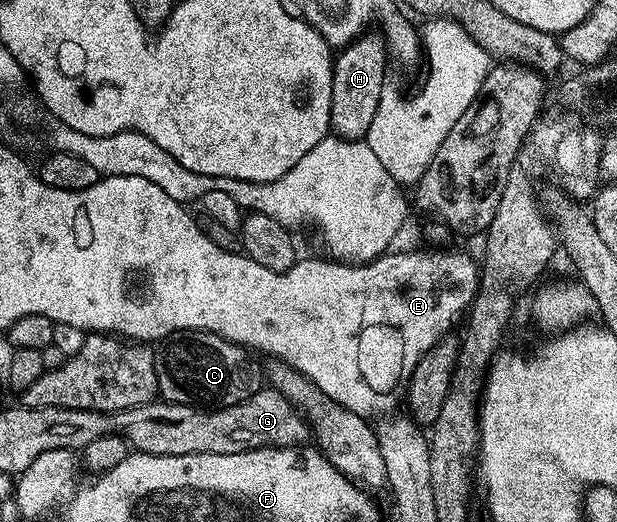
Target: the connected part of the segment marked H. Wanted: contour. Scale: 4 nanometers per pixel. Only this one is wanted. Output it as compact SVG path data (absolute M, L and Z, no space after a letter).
M368 30L350 41L345 48L335 53L332 66L332 101L330 102L331 131L343 140L365 139L370 130L370 122L374 122L374 110L378 110L378 98L382 98L382 90L386 83L384 67L390 61L390 53L386 41L379 31Z

